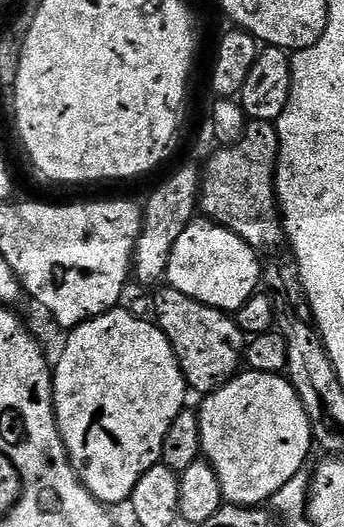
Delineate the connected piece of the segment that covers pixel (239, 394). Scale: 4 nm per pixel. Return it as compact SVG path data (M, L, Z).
M247 369L236 375L235 378L230 379L221 389L217 389L211 395L206 396L202 402L203 408L198 408L197 411L199 424L201 425L201 441L203 442L202 454L217 473L217 481L221 481L221 493L228 504L237 507L257 507L266 504L266 499L267 502L274 500L275 495L281 489L281 485L285 485L298 471L304 470L305 464L303 462L306 461L311 447L313 449L311 425L306 410L303 408L302 402L299 400L289 378L284 377L282 374L266 375L260 371Z

